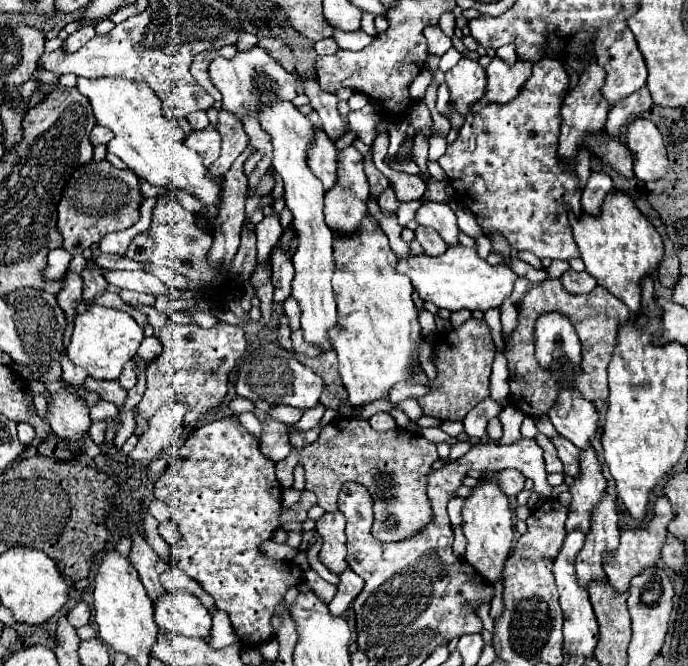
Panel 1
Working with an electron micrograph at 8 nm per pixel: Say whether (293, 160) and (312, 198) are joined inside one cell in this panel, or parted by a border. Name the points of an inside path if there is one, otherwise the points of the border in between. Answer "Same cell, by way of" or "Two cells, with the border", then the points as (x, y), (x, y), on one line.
Same cell, by way of (295, 179)

